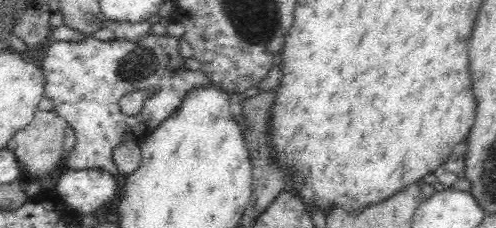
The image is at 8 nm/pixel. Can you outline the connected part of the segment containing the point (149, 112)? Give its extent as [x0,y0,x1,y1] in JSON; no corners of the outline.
[42,33,210,178]

